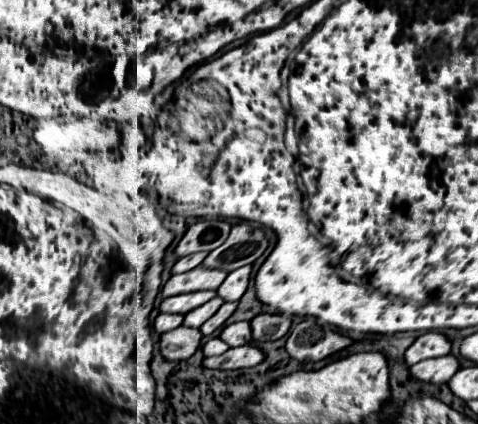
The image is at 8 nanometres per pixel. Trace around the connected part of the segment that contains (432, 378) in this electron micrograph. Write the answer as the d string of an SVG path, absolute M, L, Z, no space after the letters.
M451 354L447 358L431 358L427 362L419 362L411 366L411 374L417 380L431 384L447 384L457 370L459 370L459 362Z

